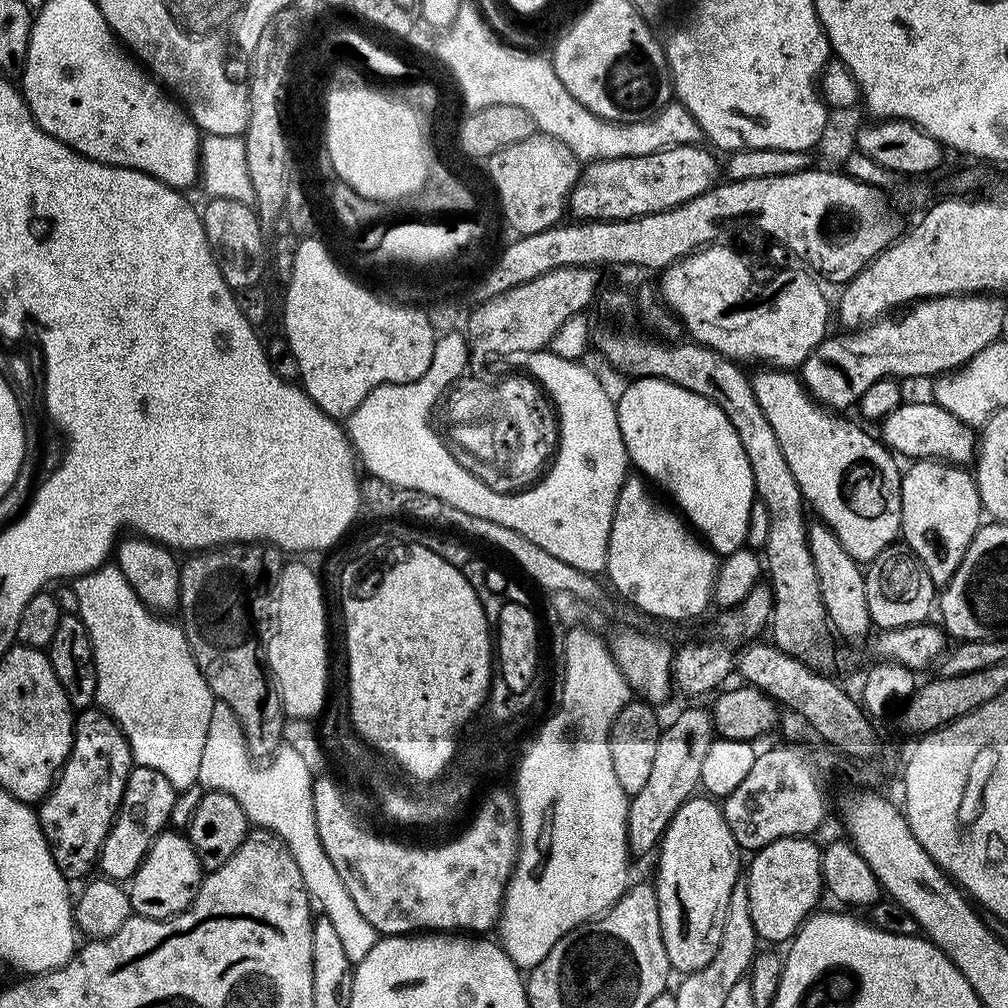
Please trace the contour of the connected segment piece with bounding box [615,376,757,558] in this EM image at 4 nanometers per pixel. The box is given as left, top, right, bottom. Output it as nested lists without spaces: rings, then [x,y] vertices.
[[[642,376],[629,384],[632,385],[621,394],[620,400],[618,396],[615,405],[631,467],[645,481],[656,483],[673,500],[671,503],[679,509],[683,519],[713,552],[725,558],[743,549],[748,539],[750,510],[757,495],[754,474],[750,474],[750,462],[746,462],[746,450],[742,450],[734,426],[730,426],[730,418],[726,418],[714,402],[669,380]]]

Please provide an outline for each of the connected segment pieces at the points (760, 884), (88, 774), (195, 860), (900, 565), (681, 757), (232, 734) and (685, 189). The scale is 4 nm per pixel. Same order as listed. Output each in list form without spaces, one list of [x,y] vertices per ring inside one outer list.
[[[807,836],[778,838],[778,842],[770,842],[770,846],[759,849],[759,851],[753,855],[756,857],[754,857],[753,860],[749,862],[749,864],[747,861],[746,879],[748,882],[748,893],[750,894],[750,918],[754,918],[754,930],[756,931],[757,937],[759,937],[761,941],[769,940],[769,942],[767,942],[769,945],[778,946],[776,944],[782,943],[781,945],[783,945],[785,942],[791,941],[792,937],[795,936],[798,929],[804,924],[804,921],[817,911],[818,905],[816,905],[816,903],[818,903],[820,900],[820,892],[822,896],[822,889],[824,888],[824,875],[820,869],[820,853],[822,848],[821,845],[816,845],[814,841],[815,839],[809,838]]]
[[[99,707],[83,709],[74,720],[72,752],[68,755],[68,761],[60,769],[60,775],[52,783],[52,789],[38,804],[42,834],[50,846],[50,854],[58,870],[69,882],[76,882],[79,876],[87,874],[91,864],[93,867],[97,863],[100,847],[106,842],[106,834],[110,834],[112,823],[120,809],[122,794],[126,790],[126,778],[130,778],[133,767],[134,761],[128,740],[116,725],[116,721]]]
[[[165,830],[160,833],[159,838],[151,844],[142,866],[138,866],[127,885],[128,901],[132,903],[135,915],[145,916],[151,920],[169,920],[179,912],[187,910],[197,890],[200,889],[200,858],[183,833],[180,835],[172,831]]]
[[[900,546],[890,547],[870,561],[866,568],[865,586],[869,616],[872,624],[880,630],[925,623],[938,600],[938,587],[930,580],[922,562],[913,552]]]
[[[707,707],[688,708],[672,725],[665,727],[658,738],[658,750],[654,754],[652,773],[647,781],[638,790],[636,796],[628,802],[628,817],[626,818],[626,834],[628,835],[628,850],[633,857],[651,857],[657,851],[663,838],[664,831],[669,822],[674,818],[675,812],[700,788],[700,775],[702,774],[702,762],[710,750],[712,741],[717,739],[716,728],[712,724],[712,714]]]
[[[215,701],[212,706],[210,725],[206,732],[205,745],[202,748],[201,765],[198,768],[197,785],[203,791],[226,793],[244,810],[249,823],[262,830],[267,830],[279,837],[294,855],[298,870],[302,870],[302,882],[309,897],[318,905],[319,911],[330,918],[342,947],[346,949],[346,958],[353,966],[360,964],[370,950],[374,950],[378,933],[362,913],[354,906],[350,890],[342,886],[334,862],[326,858],[326,852],[318,837],[317,819],[314,818],[313,779],[314,772],[308,768],[297,750],[281,745],[272,759],[261,767],[250,754],[246,746],[240,720],[227,704]]]
[[[695,144],[678,145],[644,157],[593,160],[583,169],[580,182],[572,189],[568,208],[577,221],[629,220],[655,212],[665,212],[690,202],[717,186],[722,168],[707,152]]]

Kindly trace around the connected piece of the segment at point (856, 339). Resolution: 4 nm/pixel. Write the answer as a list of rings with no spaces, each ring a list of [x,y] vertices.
[[[969,294],[967,296],[936,296],[933,300],[921,300],[895,318],[881,318],[863,330],[853,331],[848,336],[829,335],[804,359],[802,383],[808,395],[817,404],[829,410],[844,410],[859,405],[862,394],[874,386],[874,382],[900,376],[932,376],[951,373],[963,367],[980,350],[985,350],[1001,339],[1004,328],[1003,299],[992,294]]]

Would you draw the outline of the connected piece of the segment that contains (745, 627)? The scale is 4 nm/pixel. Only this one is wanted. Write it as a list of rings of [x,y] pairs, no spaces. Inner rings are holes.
[[[760,582],[746,594],[746,598],[739,605],[719,613],[721,616],[704,632],[701,644],[688,644],[677,651],[674,656],[674,684],[684,692],[708,692],[711,688],[719,689],[724,679],[734,672],[734,657],[742,648],[753,643],[760,631],[765,631],[766,625],[772,619],[772,589],[767,583]]]

